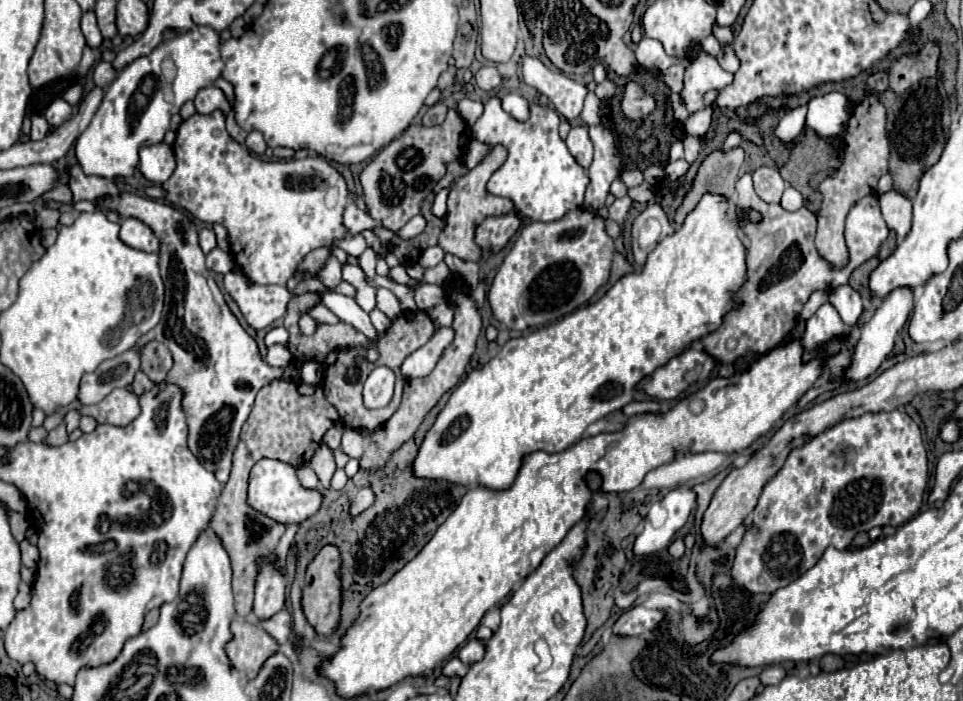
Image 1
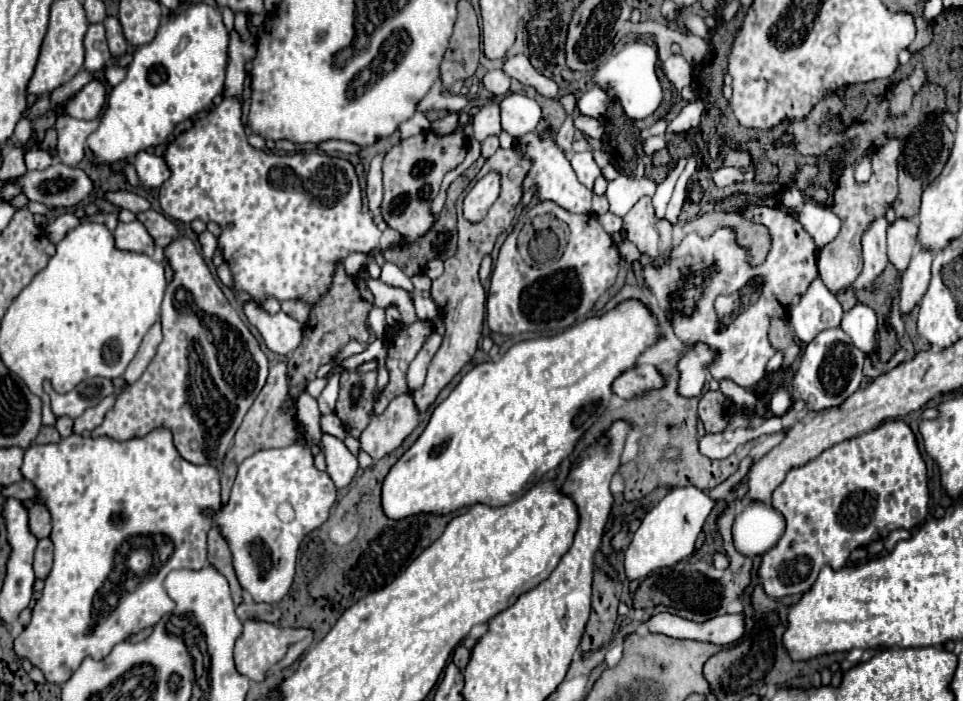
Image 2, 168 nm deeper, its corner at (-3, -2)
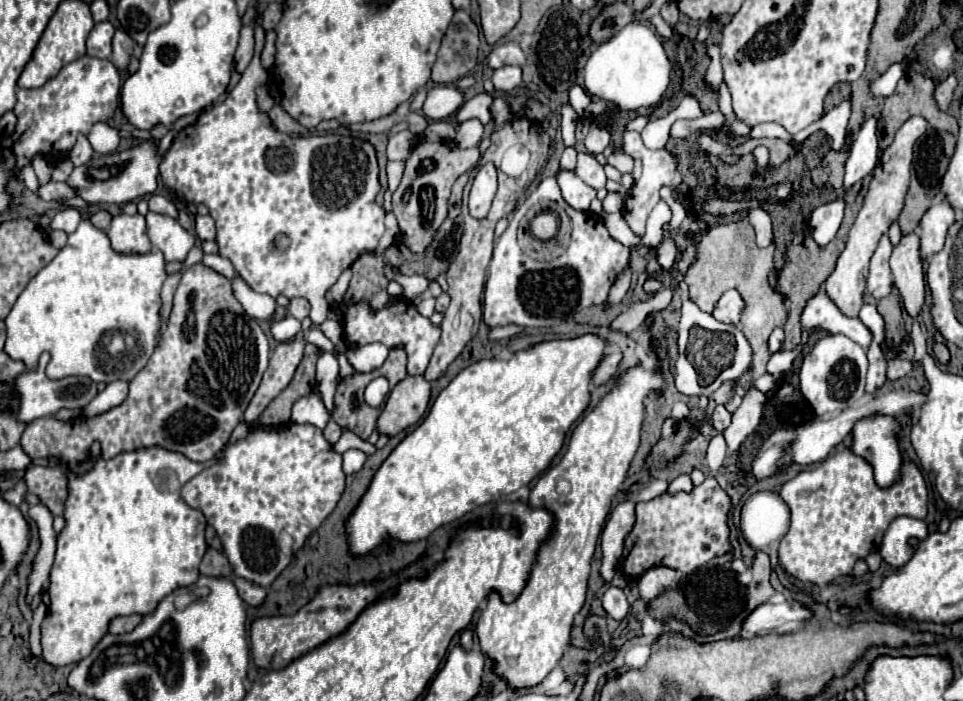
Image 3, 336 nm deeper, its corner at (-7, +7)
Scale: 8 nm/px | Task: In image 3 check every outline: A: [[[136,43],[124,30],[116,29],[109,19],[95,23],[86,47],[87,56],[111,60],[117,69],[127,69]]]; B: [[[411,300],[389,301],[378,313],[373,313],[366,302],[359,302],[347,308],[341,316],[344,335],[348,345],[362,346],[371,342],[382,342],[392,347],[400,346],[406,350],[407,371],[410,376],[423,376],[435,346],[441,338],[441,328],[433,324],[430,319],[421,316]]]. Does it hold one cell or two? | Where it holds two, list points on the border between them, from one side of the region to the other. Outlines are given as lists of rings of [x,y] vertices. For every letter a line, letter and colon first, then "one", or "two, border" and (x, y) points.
A: two, border (115, 30), (111, 40), (111, 55), (109, 58)
B: one

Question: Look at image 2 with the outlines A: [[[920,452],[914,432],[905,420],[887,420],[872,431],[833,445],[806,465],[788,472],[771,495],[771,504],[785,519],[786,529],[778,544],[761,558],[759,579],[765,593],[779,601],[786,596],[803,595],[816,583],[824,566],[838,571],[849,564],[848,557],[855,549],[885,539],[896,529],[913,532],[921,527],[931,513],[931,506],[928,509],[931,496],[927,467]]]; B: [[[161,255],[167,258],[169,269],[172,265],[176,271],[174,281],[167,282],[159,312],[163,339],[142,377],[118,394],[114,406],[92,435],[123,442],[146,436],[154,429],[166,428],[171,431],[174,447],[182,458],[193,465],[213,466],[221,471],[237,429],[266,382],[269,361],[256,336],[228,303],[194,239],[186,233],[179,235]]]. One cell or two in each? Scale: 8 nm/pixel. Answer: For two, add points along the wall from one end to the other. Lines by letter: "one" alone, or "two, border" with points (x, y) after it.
A: one
B: one

